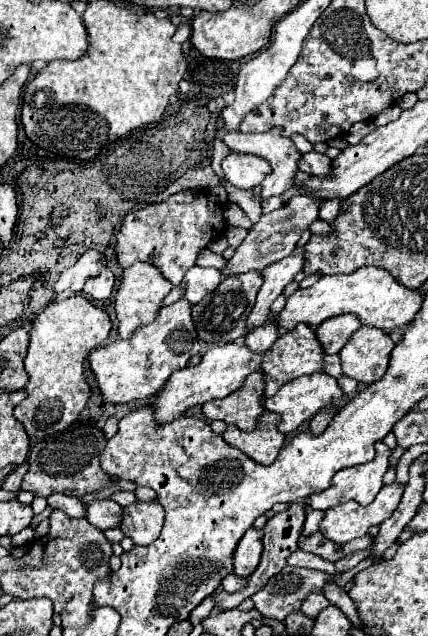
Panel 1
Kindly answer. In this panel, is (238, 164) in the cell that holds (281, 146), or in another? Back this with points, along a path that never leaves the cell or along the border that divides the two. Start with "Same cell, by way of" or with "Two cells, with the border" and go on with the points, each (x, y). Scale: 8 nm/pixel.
Two cells, with the border (232, 153), (258, 155), (269, 162), (271, 173), (265, 177), (261, 186)

